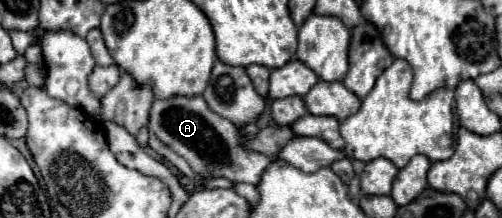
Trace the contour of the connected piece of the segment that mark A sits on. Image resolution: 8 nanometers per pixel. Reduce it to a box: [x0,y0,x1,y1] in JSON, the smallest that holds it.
[148,97,270,185]

